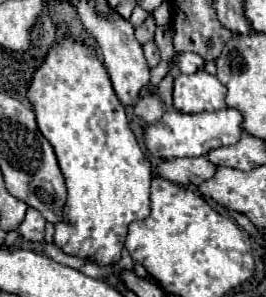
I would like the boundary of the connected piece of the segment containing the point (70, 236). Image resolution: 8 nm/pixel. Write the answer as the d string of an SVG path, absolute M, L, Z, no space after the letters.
M57 29L61 41L53 45L47 53L43 65L35 71L33 83L29 87L29 101L33 103L37 125L43 137L55 149L61 173L67 185L67 201L63 207L63 221L55 223L55 245L79 259L91 259L95 265L111 265L121 259L121 251L125 247L127 227L133 219L145 219L151 213L149 201L149 185L151 185L151 163L141 151L135 135L127 125L127 115L117 99L109 75L101 65L95 49L73 41L63 29Z

